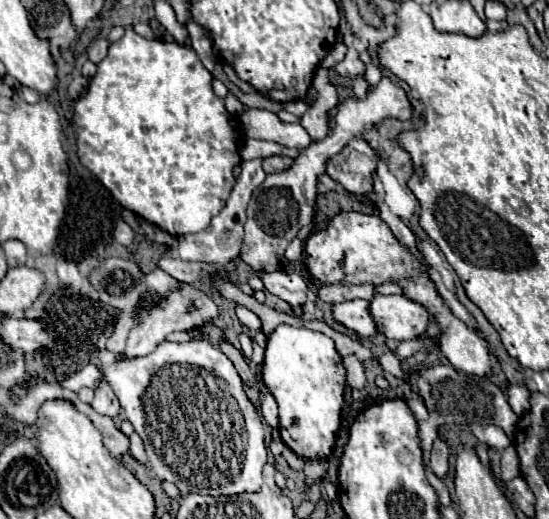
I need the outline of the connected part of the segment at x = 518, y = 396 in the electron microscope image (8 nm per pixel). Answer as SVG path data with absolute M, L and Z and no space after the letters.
M509 384L505 394L512 410L518 415L522 416L530 409L530 392L523 385Z

